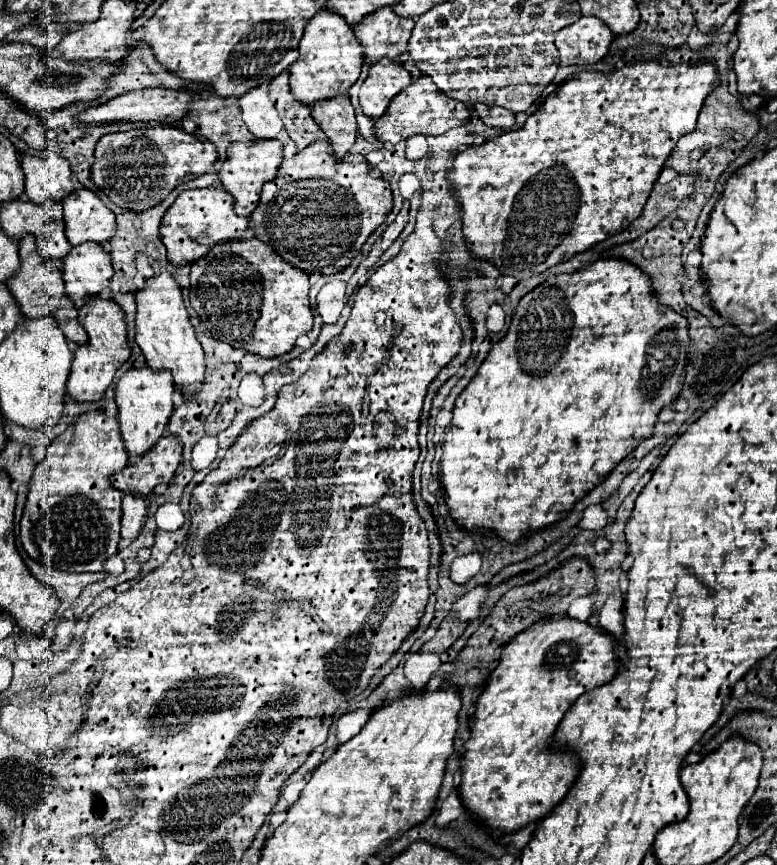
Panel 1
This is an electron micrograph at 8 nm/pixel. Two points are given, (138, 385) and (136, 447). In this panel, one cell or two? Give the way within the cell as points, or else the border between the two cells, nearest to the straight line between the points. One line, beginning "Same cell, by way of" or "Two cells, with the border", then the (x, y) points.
Same cell, by way of (130, 389), (144, 423)

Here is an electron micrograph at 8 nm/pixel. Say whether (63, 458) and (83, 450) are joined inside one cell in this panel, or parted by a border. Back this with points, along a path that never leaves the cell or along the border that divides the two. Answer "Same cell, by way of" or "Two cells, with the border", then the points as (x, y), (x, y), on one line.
Same cell, by way of (64, 459)

